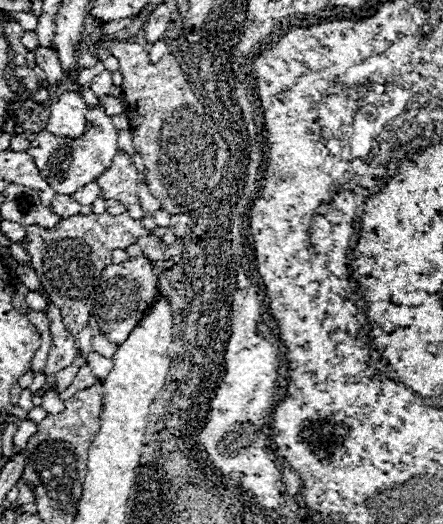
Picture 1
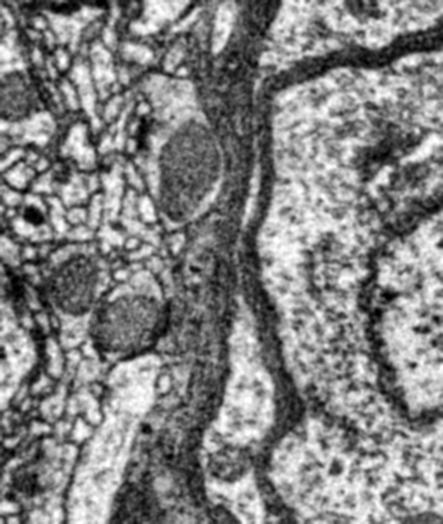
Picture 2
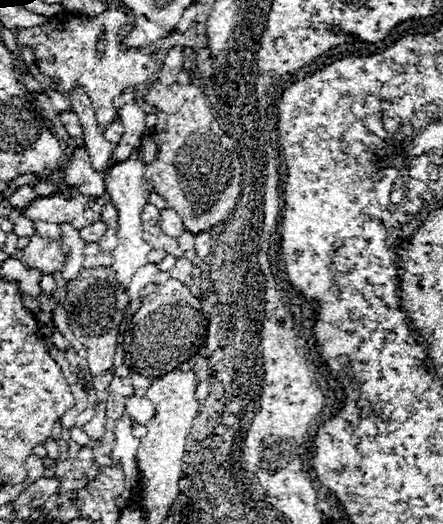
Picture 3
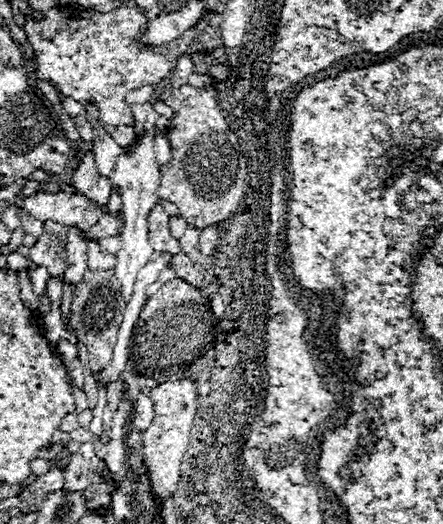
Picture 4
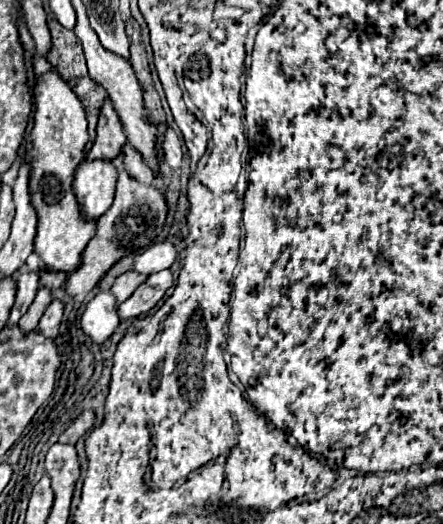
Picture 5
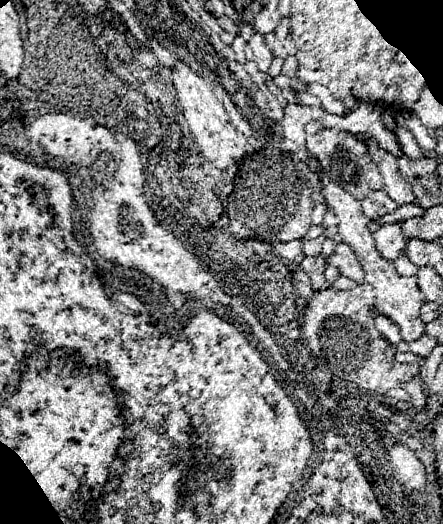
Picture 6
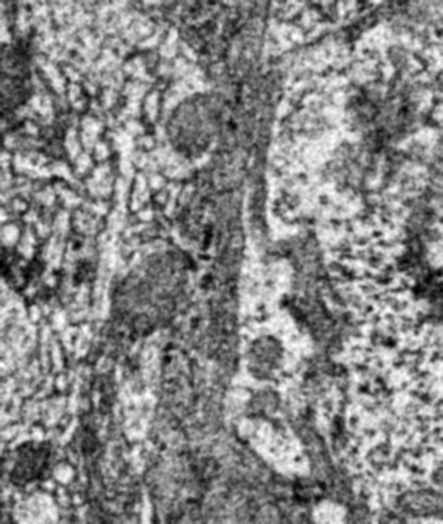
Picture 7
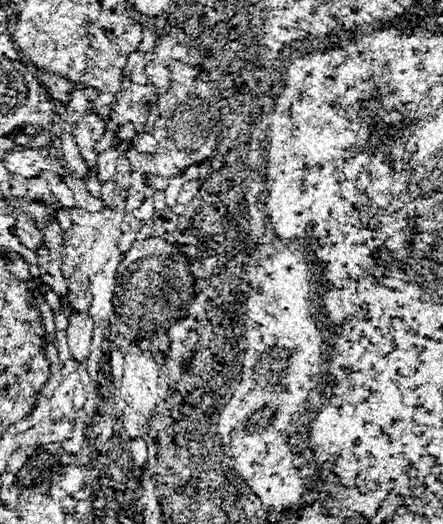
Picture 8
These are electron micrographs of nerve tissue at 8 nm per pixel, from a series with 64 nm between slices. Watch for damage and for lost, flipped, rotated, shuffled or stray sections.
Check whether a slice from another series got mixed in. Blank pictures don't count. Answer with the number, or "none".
5

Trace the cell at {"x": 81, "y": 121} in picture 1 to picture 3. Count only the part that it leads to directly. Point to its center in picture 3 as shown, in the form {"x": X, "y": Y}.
{"x": 79, "y": 173}

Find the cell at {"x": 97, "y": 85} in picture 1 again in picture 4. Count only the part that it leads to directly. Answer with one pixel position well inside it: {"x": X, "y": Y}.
{"x": 124, "y": 135}

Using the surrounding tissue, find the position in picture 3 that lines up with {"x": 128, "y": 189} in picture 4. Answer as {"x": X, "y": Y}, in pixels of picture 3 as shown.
{"x": 122, "y": 188}

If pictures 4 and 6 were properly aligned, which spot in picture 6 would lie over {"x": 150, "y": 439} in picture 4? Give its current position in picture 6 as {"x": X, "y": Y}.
{"x": 216, "y": 99}

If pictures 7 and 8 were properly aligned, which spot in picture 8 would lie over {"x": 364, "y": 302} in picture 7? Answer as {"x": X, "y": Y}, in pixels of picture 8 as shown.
{"x": 361, "y": 308}

